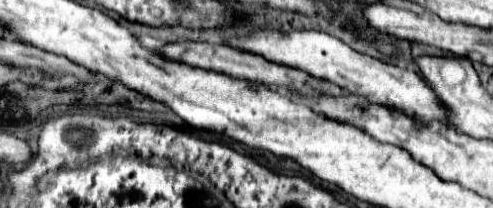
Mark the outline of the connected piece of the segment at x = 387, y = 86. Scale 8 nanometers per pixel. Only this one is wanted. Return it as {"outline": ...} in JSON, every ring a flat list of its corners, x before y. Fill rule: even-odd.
{"outline":[[258,30,258,32,250,34,248,38,232,38,230,46,264,56,270,62,278,62,284,66,304,70,304,72,312,74,314,78,334,82,336,86,340,86,352,94,362,96,370,104,386,106,386,108,392,108,398,112,404,110,406,114,418,118,420,122,448,118,446,106,442,106,442,102,438,102,438,96,434,94,434,90,430,90,430,86,416,72,394,66,394,64,380,62,366,54,358,54,356,50,346,46,342,40,338,40,330,34,324,34,324,32,310,30,310,32,280,34,280,32,270,32,270,30,266,30,266,32]]}

